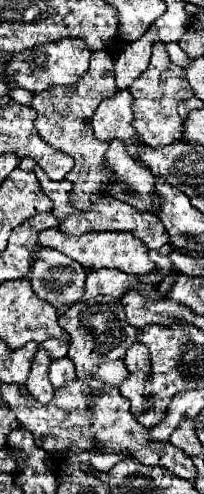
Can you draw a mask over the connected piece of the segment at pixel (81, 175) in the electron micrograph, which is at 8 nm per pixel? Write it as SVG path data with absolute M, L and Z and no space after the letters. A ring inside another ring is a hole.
M95 51L91 55L91 65L89 71L79 79L75 85L55 85L51 89L45 89L43 93L37 93L31 107L37 111L35 119L35 129L43 137L45 143L49 143L53 149L63 151L75 159L73 169L65 177L67 181L73 183L71 195L71 207L79 211L91 209L91 195L101 193L109 197L111 193L105 191L103 187L113 181L111 169L105 165L105 153L109 149L107 141L101 141L93 135L91 129L91 115L99 107L99 103L113 95L117 91L115 87L115 77L113 77L113 59L109 57L107 51Z

